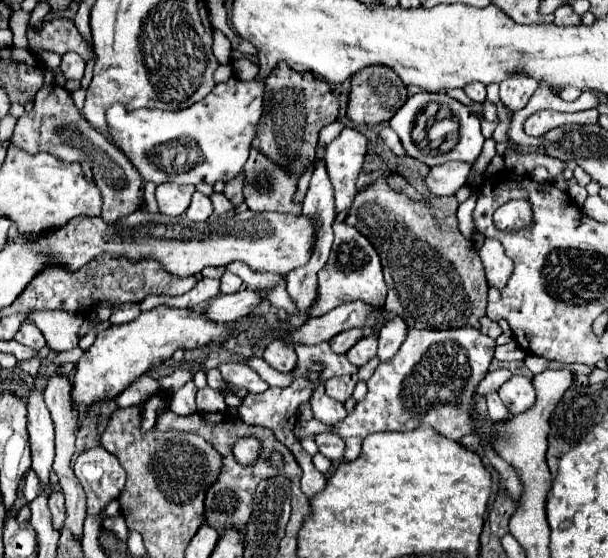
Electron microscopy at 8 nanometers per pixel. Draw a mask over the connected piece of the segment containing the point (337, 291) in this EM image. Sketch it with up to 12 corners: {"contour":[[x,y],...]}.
{"contour":[[334,227],[318,273],[320,317],[346,301],[382,309],[380,257],[354,227]]}

